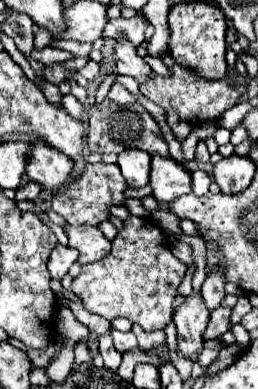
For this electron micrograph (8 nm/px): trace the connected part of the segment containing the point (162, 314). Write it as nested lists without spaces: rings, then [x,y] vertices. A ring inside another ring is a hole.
[[[130,215],[112,239],[110,255],[98,263],[82,265],[80,275],[72,279],[72,293],[90,313],[108,321],[128,317],[144,331],[156,331],[172,321],[172,301],[184,273],[186,265],[172,255],[166,233],[154,221]]]

